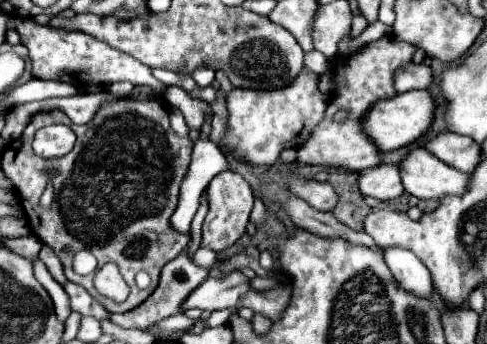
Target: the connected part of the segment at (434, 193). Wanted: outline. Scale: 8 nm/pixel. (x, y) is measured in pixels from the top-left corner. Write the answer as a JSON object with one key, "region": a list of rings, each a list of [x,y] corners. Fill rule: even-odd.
{"region":[[[423,147],[411,149],[399,161],[399,173],[405,193],[423,201],[459,195],[471,179],[471,175],[459,173],[457,169],[445,165]]]}

